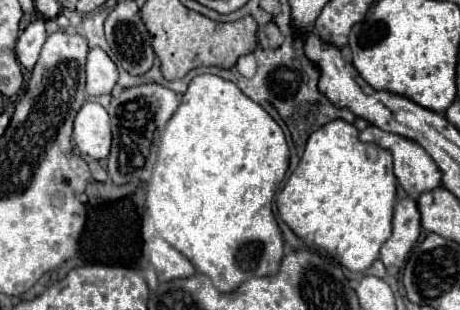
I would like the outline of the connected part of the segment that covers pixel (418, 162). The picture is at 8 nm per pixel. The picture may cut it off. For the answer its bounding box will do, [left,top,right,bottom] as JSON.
[360,125,440,197]

